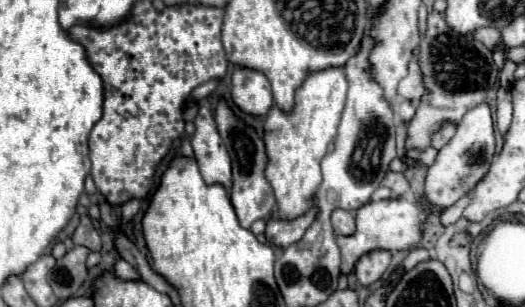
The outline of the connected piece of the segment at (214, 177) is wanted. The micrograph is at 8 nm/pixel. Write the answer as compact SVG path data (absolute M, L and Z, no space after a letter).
M207 101L199 103L199 113L195 117L195 135L191 137L195 159L199 163L205 183L221 183L231 187L231 157L217 133L215 119Z

